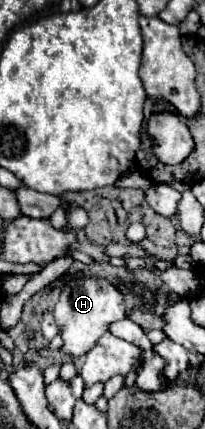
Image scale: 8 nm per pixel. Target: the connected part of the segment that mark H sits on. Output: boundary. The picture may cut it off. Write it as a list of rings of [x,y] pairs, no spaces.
[[[78,276],[70,278],[62,286],[60,300],[54,308],[54,318],[58,328],[62,330],[64,346],[62,350],[70,354],[72,358],[88,352],[98,338],[110,328],[112,322],[122,320],[126,316],[126,304],[124,304],[124,294],[106,278],[90,278],[90,276]]]

